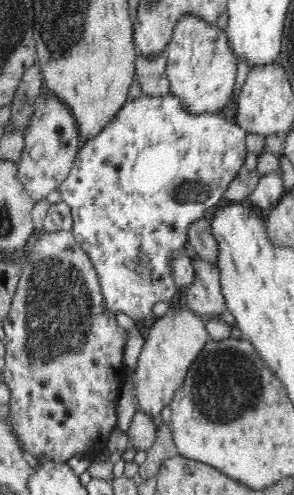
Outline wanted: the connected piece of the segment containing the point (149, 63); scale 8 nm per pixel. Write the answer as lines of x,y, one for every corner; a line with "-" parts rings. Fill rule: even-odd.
165,50
155,57
145,57
140,54
136,57
137,79
144,94
163,96
170,93
169,80
165,73
166,61

